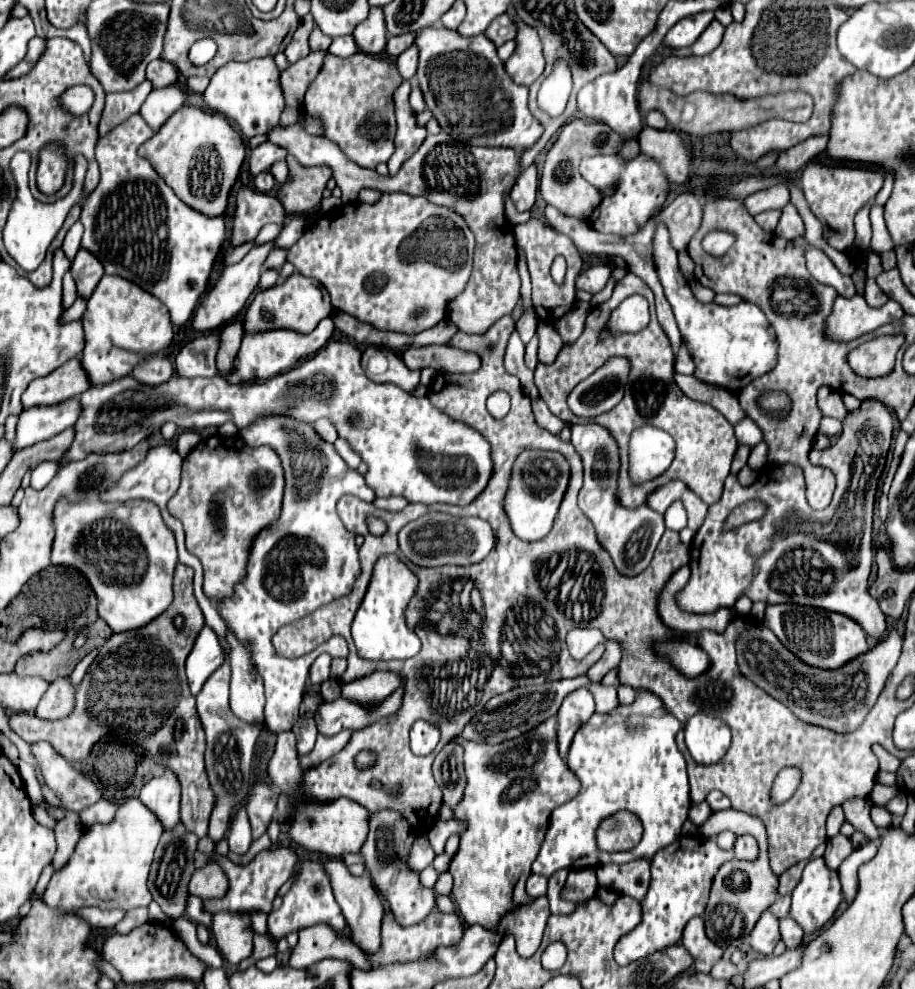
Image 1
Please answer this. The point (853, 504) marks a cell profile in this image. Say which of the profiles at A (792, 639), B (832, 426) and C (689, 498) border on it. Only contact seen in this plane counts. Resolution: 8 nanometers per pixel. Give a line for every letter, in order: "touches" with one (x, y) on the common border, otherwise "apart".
A: touches (827, 610)
B: touches (840, 432)
C: touches (704, 520)

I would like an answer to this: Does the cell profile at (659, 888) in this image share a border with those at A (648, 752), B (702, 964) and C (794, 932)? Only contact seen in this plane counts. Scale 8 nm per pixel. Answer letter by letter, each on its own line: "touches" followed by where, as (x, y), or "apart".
A: touches (666, 846)
B: touches (687, 923)
C: apart

